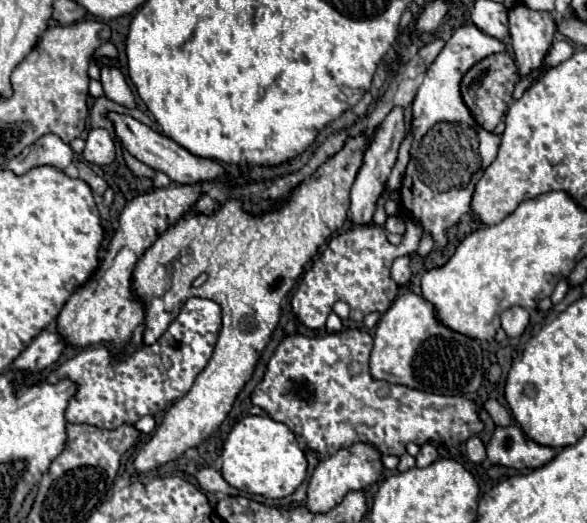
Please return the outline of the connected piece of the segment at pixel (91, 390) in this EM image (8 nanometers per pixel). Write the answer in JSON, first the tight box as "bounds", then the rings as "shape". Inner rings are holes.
{"bounds":[47,298,221,430],"shape":[[[189,298],[181,308],[179,318],[169,324],[155,344],[143,344],[131,356],[119,358],[115,358],[105,346],[89,346],[51,372],[47,382],[71,378],[79,384],[79,390],[69,400],[69,408],[65,412],[67,422],[113,430],[125,422],[137,422],[141,416],[155,416],[171,402],[183,398],[213,356],[219,330],[221,308],[205,298]]]}

